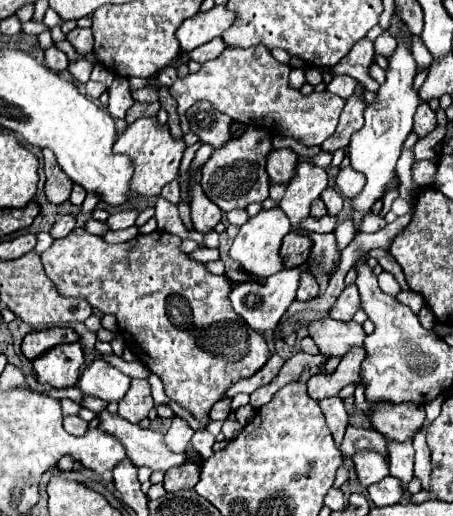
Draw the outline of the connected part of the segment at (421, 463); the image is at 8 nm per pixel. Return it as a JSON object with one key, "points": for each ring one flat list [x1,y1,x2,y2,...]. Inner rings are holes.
{"points":[[427,426,421,432,417,432,417,436,413,438,413,448,415,448,415,478,421,480,421,486,435,500,435,494,429,490,429,480,431,480,431,450,429,450,429,446,425,442,425,430,427,430]]}

